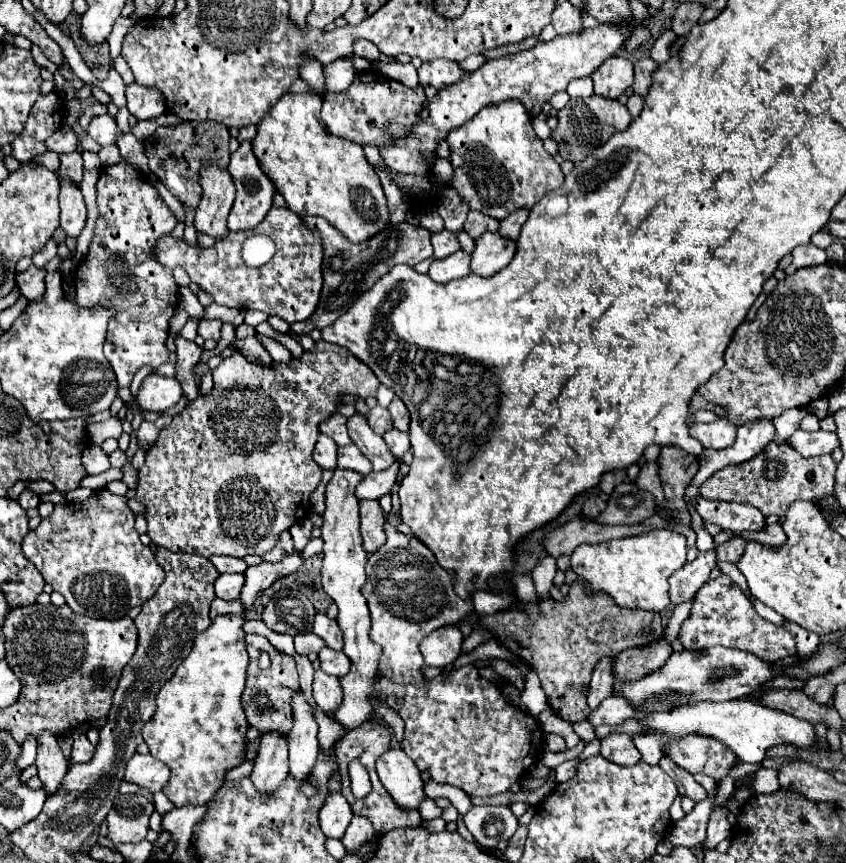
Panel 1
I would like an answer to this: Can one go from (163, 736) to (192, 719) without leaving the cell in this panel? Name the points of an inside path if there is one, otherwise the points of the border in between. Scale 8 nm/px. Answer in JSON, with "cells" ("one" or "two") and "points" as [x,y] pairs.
{"cells":"one","points":[[176,727]]}

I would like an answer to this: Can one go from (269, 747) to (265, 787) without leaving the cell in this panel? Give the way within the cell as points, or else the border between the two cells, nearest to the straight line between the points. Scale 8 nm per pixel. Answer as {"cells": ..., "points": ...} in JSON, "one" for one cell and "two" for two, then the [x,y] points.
{"cells":"one","points":[[261,786]]}

